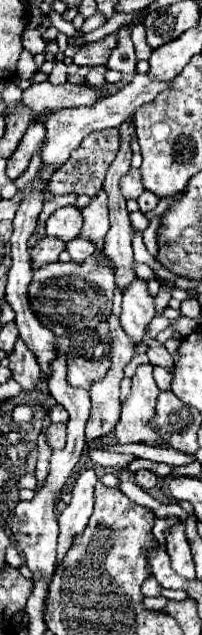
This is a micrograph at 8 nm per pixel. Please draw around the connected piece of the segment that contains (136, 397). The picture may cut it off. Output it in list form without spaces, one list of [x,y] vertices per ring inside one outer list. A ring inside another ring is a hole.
[[[142,363],[132,377],[132,393],[122,403],[120,421],[114,427],[118,443],[146,443],[152,447],[162,445],[158,433],[148,425],[154,417],[154,405],[160,395],[160,389],[152,379],[152,367],[152,363]]]

